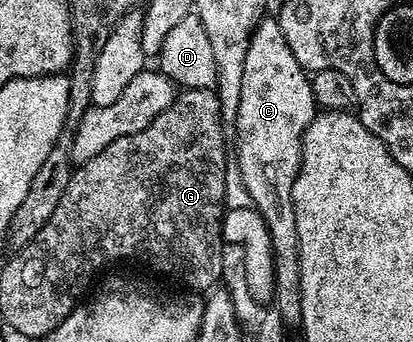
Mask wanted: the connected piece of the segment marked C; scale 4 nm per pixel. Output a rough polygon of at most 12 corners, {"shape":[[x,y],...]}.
{"shape":[[278,19],[246,51],[233,160],[302,325],[293,182],[317,115]]}

